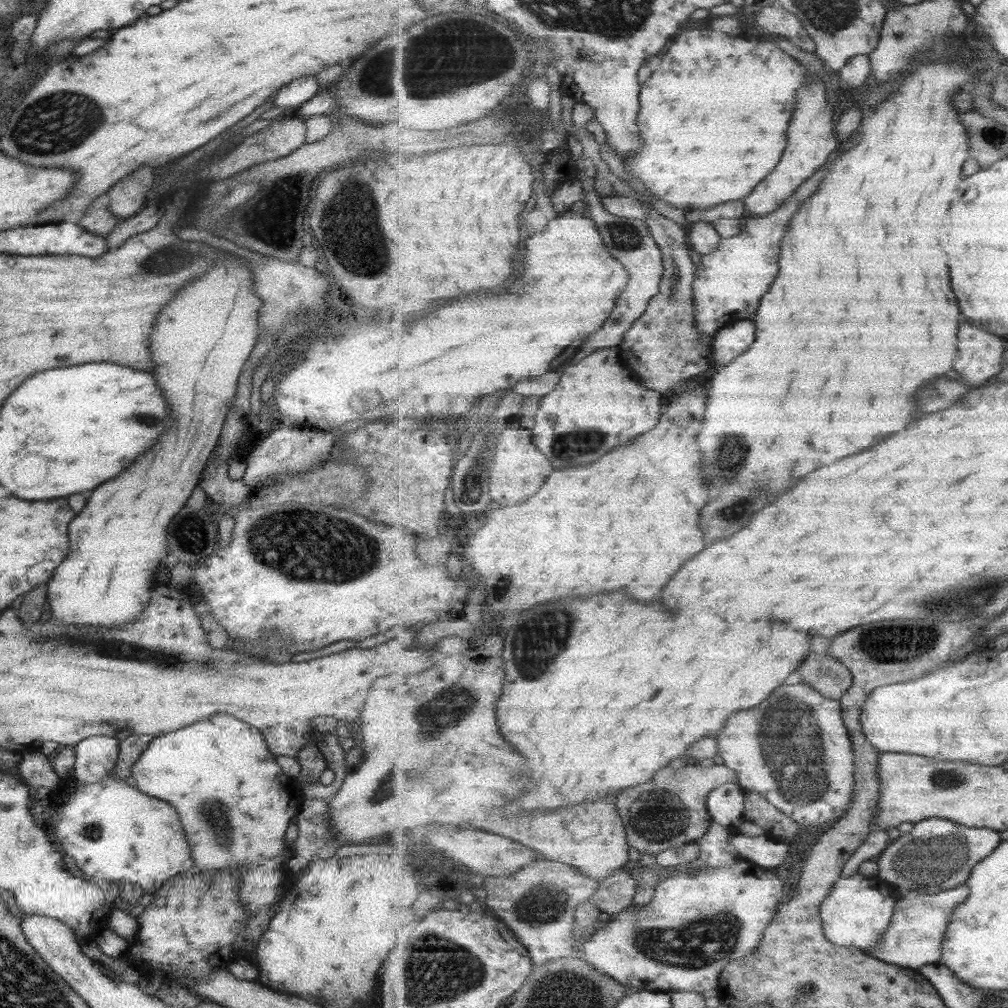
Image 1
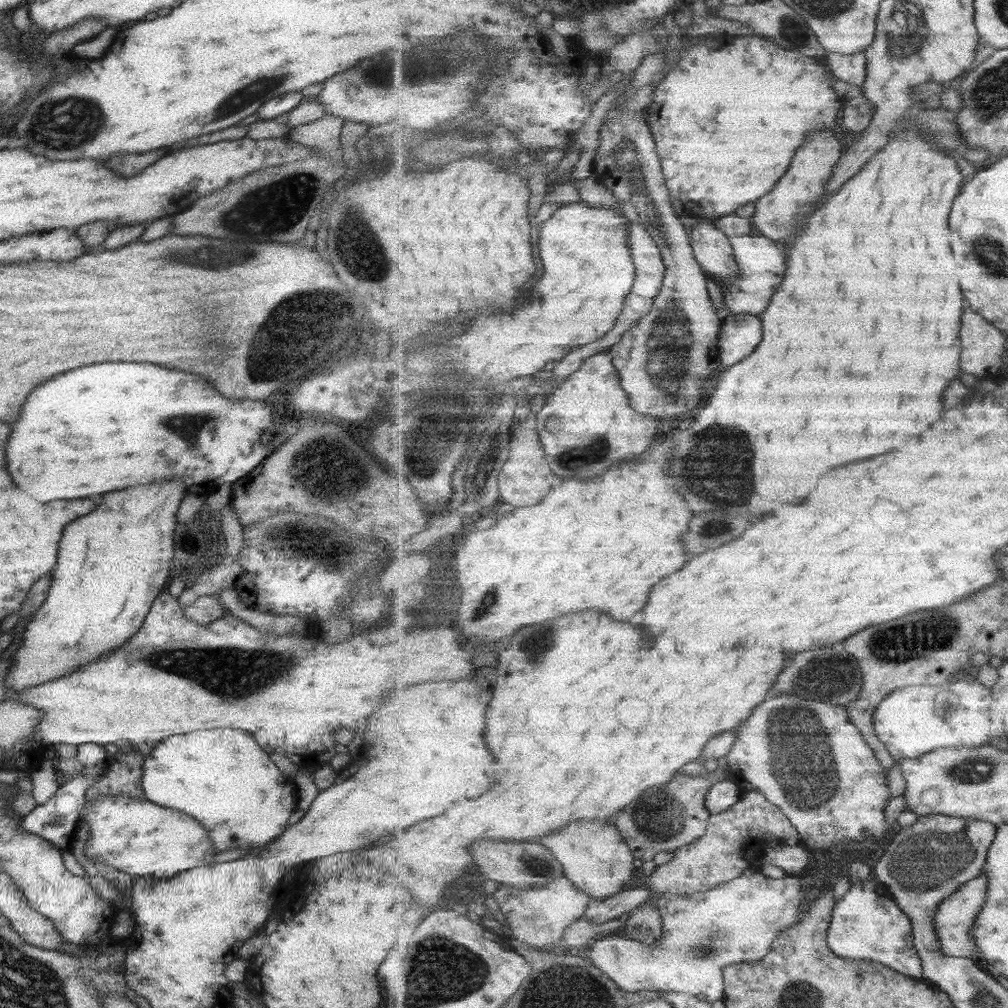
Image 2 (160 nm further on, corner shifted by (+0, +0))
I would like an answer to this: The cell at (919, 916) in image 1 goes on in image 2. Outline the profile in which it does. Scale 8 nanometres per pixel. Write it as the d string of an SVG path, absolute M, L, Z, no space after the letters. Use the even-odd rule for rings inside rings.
M981 874L977 879L971 879L968 883L963 883L960 890L948 896L940 906L937 907L936 931L940 936L940 945L943 954L956 957L972 958L978 954L976 942L972 935L972 928L976 926L976 918L988 900L988 879L985 874Z

